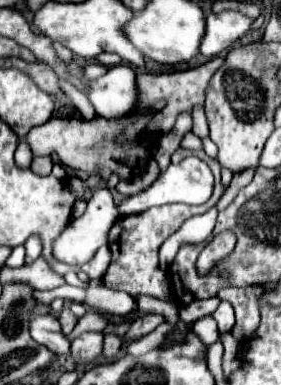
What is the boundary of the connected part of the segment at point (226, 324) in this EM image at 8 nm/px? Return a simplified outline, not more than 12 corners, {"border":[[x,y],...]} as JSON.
{"border":[[222,301],[212,317],[218,321],[220,333],[234,327],[234,309]]}

